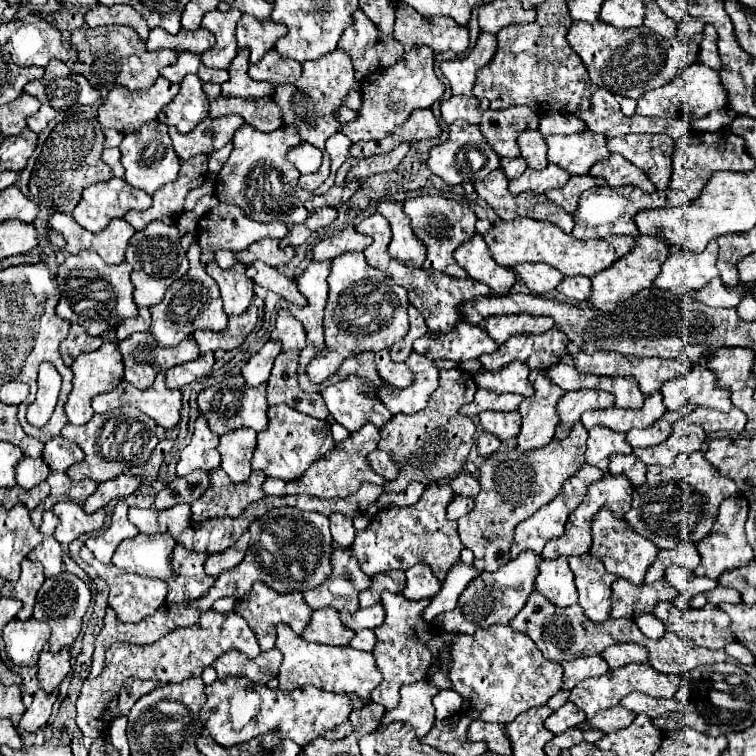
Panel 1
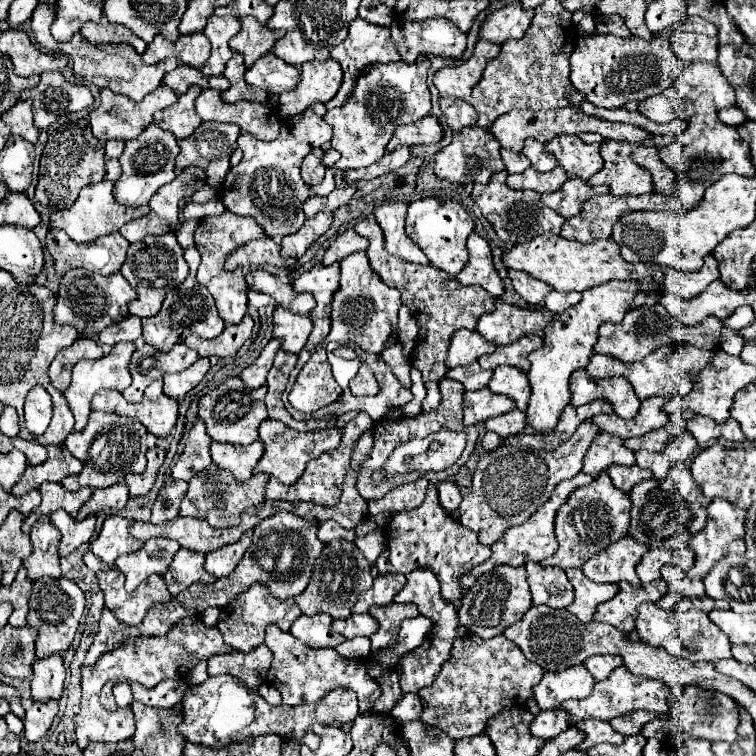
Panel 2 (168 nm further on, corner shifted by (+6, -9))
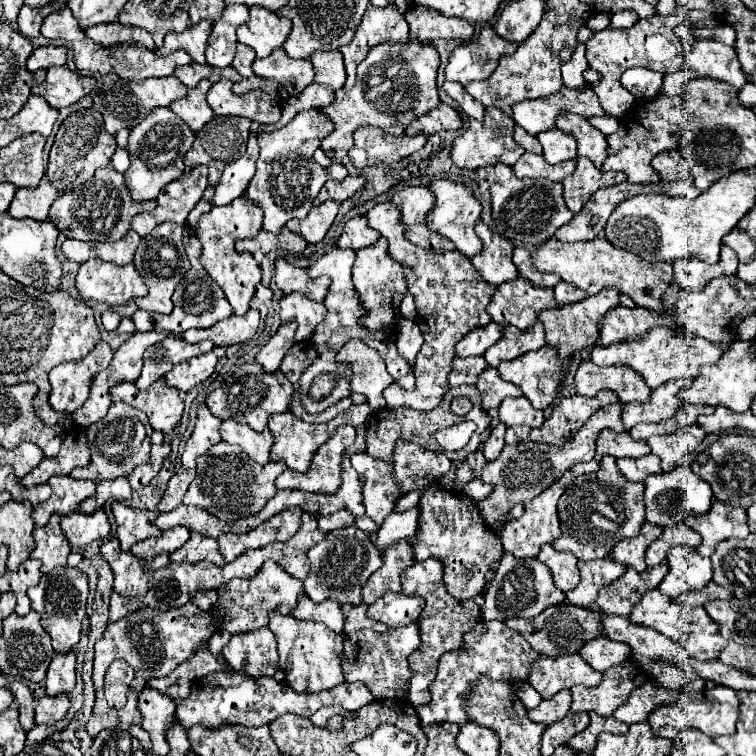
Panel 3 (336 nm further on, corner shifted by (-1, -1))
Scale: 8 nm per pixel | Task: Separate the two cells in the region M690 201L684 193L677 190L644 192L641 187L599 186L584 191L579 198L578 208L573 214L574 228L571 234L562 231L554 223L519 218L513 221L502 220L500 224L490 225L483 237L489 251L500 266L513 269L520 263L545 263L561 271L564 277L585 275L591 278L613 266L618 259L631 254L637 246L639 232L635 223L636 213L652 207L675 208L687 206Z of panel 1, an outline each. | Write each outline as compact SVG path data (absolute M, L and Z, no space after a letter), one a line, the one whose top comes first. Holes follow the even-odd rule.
M626 185L623 187L599 186L584 191L579 198L578 208L573 214L574 228L572 235L578 240L605 239L614 235L639 237L635 223L636 213L652 207L675 208L687 206L690 201L684 193L677 190L644 192L641 187Z
M519 218L513 221L502 220L500 224L490 225L483 237L488 244L489 251L500 266L513 269L520 263L545 263L561 271L564 277L585 275L591 278L613 266L618 259L631 254L637 246L637 238L626 235L614 235L605 239L578 240L572 234L565 233L561 227L547 221Z

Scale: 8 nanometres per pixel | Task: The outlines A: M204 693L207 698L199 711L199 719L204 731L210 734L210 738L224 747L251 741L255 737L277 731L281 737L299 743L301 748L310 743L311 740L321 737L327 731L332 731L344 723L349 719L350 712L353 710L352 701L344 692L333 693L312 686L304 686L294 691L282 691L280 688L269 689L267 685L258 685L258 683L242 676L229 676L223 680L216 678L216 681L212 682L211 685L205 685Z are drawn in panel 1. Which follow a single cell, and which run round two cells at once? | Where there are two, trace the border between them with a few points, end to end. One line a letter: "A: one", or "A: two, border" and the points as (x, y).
A: one

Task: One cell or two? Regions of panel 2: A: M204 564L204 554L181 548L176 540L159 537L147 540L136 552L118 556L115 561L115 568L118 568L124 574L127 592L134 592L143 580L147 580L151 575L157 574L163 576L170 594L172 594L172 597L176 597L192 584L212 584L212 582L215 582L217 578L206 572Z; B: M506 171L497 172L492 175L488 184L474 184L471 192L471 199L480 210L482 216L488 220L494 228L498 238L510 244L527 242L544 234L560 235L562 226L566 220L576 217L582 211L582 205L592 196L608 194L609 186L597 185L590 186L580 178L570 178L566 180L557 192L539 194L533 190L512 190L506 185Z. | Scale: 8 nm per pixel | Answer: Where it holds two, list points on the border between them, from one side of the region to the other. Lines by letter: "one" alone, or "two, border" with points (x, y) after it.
A: two, border (180, 546), (171, 561), (163, 575)
B: two, border (541, 195), (540, 200), (565, 220)

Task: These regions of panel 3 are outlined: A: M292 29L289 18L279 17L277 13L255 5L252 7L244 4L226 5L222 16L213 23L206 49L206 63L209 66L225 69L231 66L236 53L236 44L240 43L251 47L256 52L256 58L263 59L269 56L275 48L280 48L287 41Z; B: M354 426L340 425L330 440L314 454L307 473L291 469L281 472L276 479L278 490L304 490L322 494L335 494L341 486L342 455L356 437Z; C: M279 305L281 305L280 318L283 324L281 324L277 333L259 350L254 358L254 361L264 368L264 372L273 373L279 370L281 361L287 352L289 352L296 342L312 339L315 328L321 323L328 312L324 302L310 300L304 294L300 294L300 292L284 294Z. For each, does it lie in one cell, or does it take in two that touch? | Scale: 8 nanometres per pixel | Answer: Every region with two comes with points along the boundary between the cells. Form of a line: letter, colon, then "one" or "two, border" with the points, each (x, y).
A: two, border (250, 7), (247, 21), (235, 31), (238, 42)
B: one
C: two, border (283, 323), (290, 319), (295, 321), (294, 338), (296, 341)

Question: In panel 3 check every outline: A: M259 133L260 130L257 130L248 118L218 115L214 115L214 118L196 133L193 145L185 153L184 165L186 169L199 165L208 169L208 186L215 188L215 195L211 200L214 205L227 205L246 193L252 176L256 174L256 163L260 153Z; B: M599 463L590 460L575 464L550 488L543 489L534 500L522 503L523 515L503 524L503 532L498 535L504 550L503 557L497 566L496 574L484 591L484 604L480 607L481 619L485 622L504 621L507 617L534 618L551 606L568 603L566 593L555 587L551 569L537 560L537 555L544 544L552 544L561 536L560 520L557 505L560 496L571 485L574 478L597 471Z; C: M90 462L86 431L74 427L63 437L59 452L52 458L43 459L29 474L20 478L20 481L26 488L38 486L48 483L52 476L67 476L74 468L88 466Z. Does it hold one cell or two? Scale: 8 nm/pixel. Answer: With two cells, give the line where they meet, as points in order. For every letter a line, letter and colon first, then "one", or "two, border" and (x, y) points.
A: two, border (254, 127), (247, 136), (245, 150), (222, 170), (215, 188)
B: two, border (504, 551), (506, 550), (520, 558), (536, 557)
C: one

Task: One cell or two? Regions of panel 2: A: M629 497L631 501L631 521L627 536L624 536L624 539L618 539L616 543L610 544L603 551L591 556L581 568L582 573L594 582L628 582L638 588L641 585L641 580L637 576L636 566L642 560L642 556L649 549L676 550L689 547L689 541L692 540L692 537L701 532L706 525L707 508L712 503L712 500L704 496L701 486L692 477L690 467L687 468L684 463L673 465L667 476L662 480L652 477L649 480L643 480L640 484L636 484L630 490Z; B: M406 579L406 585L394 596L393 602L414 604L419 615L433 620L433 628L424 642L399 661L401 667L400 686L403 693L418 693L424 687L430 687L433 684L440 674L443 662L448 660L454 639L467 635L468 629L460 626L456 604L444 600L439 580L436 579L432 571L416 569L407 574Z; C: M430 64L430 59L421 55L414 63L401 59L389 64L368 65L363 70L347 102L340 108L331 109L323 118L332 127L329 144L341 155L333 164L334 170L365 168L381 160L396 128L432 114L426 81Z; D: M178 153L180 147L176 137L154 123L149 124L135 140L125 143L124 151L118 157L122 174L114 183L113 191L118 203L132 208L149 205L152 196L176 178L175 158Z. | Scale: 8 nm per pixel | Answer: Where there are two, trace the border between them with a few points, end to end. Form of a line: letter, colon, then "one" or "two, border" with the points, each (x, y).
A: two, border (627, 535), (639, 541), (648, 549)
B: one
C: one
D: one

